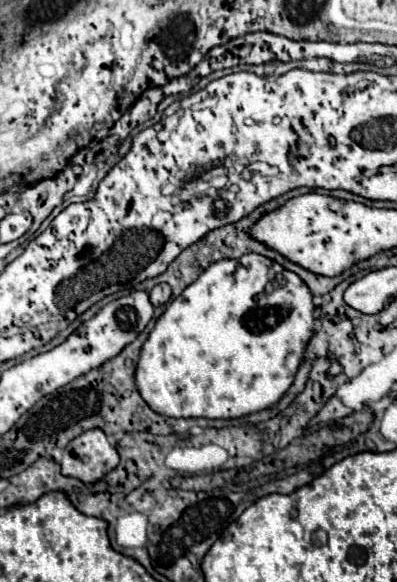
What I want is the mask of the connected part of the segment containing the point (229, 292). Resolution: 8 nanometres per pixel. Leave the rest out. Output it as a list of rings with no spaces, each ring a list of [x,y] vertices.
[[[258,253],[216,261],[156,321],[136,367],[138,391],[152,411],[174,419],[236,419],[270,409],[294,383],[306,345],[314,333],[312,309],[308,285],[276,261]]]

